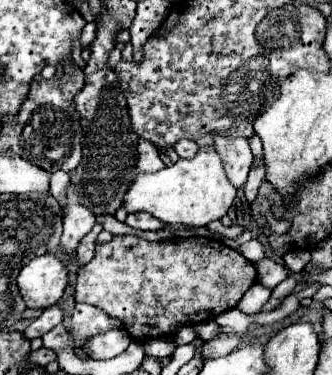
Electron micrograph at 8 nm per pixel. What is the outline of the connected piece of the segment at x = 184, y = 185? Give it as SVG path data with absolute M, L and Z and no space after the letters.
M199 146L199 152L189 160L177 160L155 174L139 174L125 194L127 212L145 210L165 224L181 222L189 226L207 226L211 220L221 220L235 200L235 186L227 180L223 160L213 146Z

